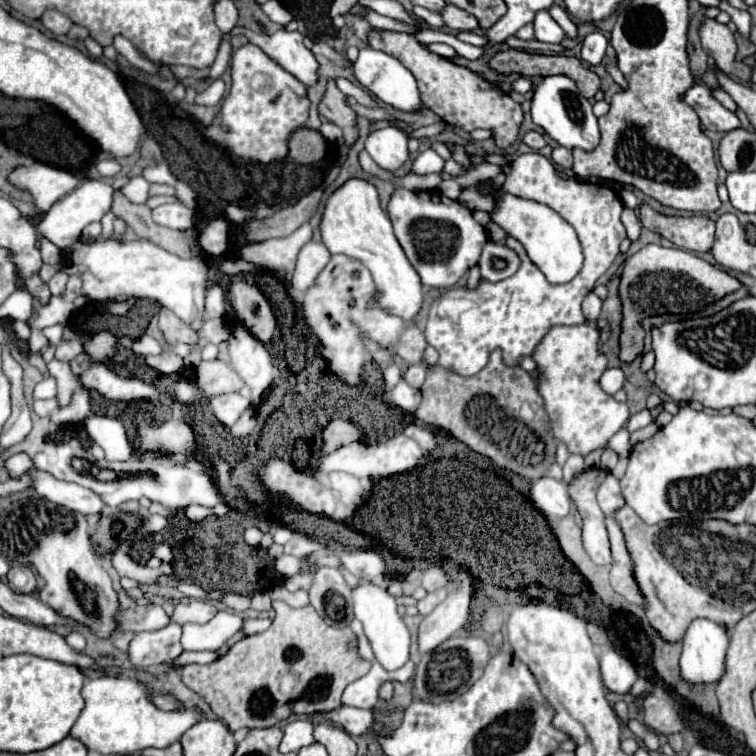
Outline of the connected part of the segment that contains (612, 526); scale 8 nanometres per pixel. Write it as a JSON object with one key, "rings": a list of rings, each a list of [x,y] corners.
{"rings":[[[606,519],[606,525],[608,525],[608,535],[610,535],[610,543],[612,543],[612,557],[614,557],[612,571],[610,571],[610,583],[612,583],[614,591],[618,591],[630,603],[644,605],[646,603],[644,595],[640,593],[640,587],[638,587],[636,579],[632,577],[632,557],[626,547],[624,533],[614,519]]]}

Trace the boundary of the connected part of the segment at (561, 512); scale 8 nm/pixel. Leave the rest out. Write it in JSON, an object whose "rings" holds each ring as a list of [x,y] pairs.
{"rings":[[[542,477],[534,481],[530,487],[530,499],[544,515],[546,513],[552,513],[554,517],[570,515],[572,501],[568,497],[568,487],[552,477]]]}

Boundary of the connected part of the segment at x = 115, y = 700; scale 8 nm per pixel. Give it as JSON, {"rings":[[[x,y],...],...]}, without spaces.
{"rings":[[[98,677],[82,687],[86,707],[74,723],[70,735],[80,739],[90,751],[102,755],[134,755],[148,747],[168,747],[184,735],[194,723],[200,721],[200,709],[180,707],[174,711],[158,709],[148,695],[148,685],[132,677]]]}

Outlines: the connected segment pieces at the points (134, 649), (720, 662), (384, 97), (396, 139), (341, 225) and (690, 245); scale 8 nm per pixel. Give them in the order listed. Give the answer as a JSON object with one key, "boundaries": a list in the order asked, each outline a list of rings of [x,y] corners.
{"boundaries":[[[[170,623],[168,627],[154,633],[138,633],[128,645],[128,659],[134,667],[148,667],[174,661],[180,653],[182,627]]],[[[696,619],[684,633],[684,651],[680,657],[682,677],[688,683],[716,683],[726,669],[726,631],[708,619]]],[[[364,47],[364,49],[360,49],[358,59],[352,63],[352,67],[354,67],[354,75],[360,81],[360,85],[366,87],[378,101],[388,103],[400,111],[416,111],[422,105],[414,75],[398,59],[394,59],[382,51],[376,51],[372,47]]],[[[394,127],[372,131],[366,139],[366,151],[378,167],[396,171],[408,159],[408,137]]],[[[350,179],[330,195],[322,217],[322,241],[332,255],[346,255],[366,265],[376,283],[376,293],[368,303],[370,309],[382,309],[404,319],[406,323],[416,321],[424,295],[422,283],[418,273],[406,259],[400,243],[396,241],[392,233],[392,223],[388,215],[380,209],[378,191],[372,183]]],[[[640,205],[640,221],[644,227],[660,233],[676,247],[688,251],[710,251],[714,243],[714,221],[704,215],[668,217],[650,205]]]]}

